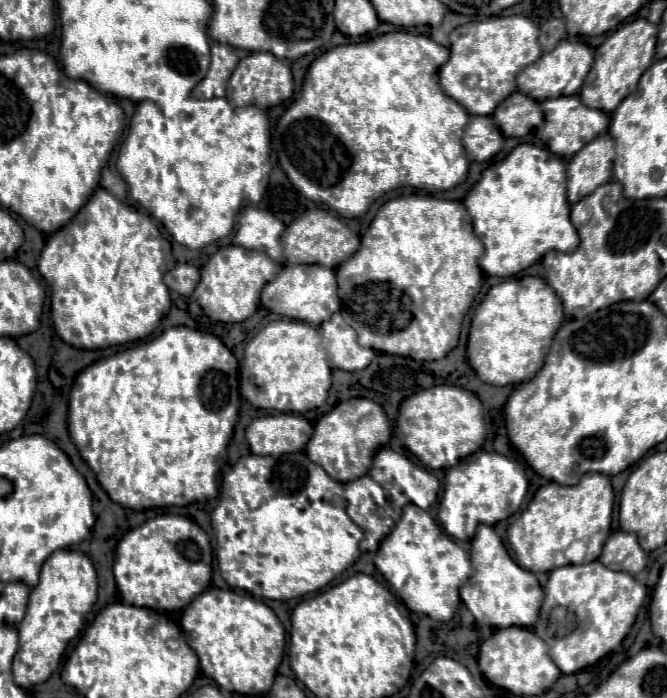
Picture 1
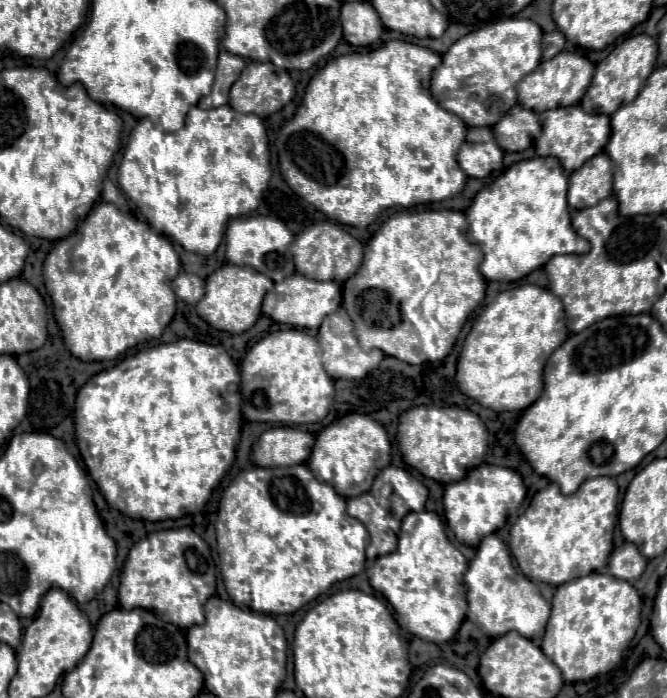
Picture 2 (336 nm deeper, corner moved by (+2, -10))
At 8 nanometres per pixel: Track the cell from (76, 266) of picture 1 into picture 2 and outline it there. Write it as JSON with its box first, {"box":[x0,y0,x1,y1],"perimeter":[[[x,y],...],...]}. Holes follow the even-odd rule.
{"box":[44,202,180,362],"perimeter":[[[100,202],[92,208],[92,212],[82,220],[82,224],[76,228],[76,232],[72,236],[68,236],[66,240],[60,240],[54,244],[54,248],[48,252],[48,256],[44,258],[44,282],[46,282],[46,290],[52,298],[52,304],[54,304],[54,318],[62,330],[62,336],[64,336],[64,344],[66,348],[80,360],[86,360],[86,362],[94,362],[94,360],[114,360],[118,358],[120,354],[124,354],[126,350],[134,348],[136,344],[142,344],[146,340],[152,340],[152,338],[160,338],[160,334],[164,332],[164,328],[170,324],[170,320],[174,318],[174,312],[176,312],[176,298],[174,298],[174,292],[170,288],[170,282],[176,278],[176,274],[180,272],[180,258],[172,246],[172,242],[154,232],[150,228],[149,224],[138,220],[130,213],[120,212],[114,204],[108,204],[108,202]]]}

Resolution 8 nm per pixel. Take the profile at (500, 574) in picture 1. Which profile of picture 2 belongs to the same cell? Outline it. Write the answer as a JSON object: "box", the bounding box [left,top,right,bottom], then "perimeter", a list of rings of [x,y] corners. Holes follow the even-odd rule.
{"box":[464,534,550,640],"perimeter":[[[497,534],[486,536],[476,549],[476,556],[470,562],[468,572],[464,574],[468,600],[466,618],[490,638],[502,636],[510,630],[530,640],[540,638],[550,618],[550,602],[542,598],[538,586],[532,580],[514,570],[510,550]]]}

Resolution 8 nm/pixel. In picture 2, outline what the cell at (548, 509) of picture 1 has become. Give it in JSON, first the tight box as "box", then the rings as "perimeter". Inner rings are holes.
{"box":[509,478,618,584],"perimeter":[[[614,478],[586,480],[576,494],[564,496],[558,484],[536,492],[528,510],[509,533],[509,548],[518,568],[534,582],[562,584],[606,566],[618,522],[618,486]]]}

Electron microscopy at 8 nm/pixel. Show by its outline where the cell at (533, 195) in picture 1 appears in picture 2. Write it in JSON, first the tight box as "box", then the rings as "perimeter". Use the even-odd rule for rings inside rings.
{"box":[466,158,590,282],"perimeter":[[[532,158],[512,164],[504,174],[500,174],[490,186],[482,188],[466,210],[468,218],[468,240],[478,244],[484,252],[484,262],[480,272],[486,280],[514,282],[528,276],[532,270],[544,266],[556,254],[586,254],[590,244],[580,238],[570,224],[570,212],[566,202],[568,174],[564,174],[556,158]]]}

